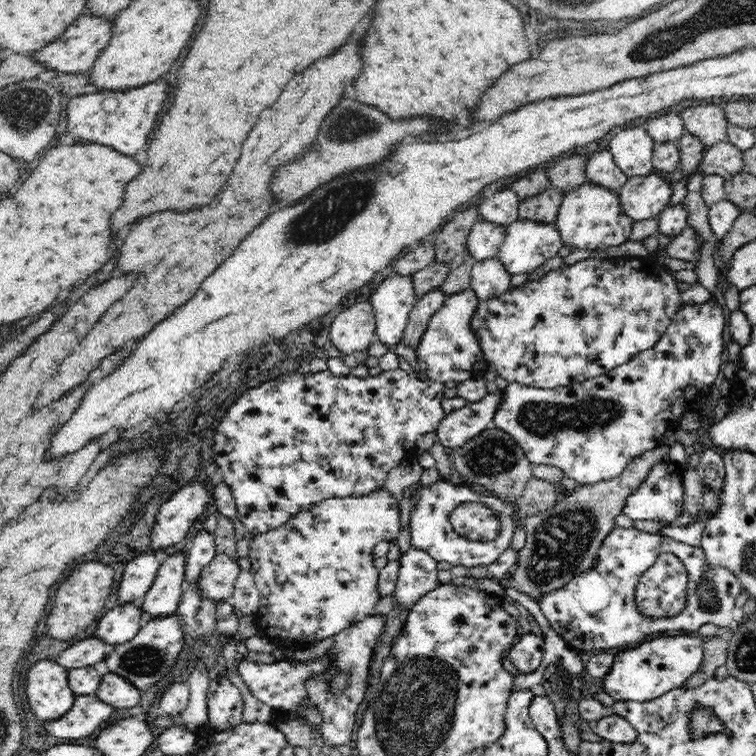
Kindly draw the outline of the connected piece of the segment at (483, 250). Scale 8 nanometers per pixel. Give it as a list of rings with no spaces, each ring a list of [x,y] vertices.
[[[480,218],[469,232],[466,249],[477,262],[495,258],[499,255],[506,234],[507,228],[504,225]]]

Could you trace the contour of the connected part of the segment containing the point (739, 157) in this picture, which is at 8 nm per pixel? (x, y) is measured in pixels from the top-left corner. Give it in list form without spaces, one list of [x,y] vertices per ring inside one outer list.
[[[718,142],[705,150],[695,172],[730,178],[734,174],[743,172],[743,151],[730,142]]]

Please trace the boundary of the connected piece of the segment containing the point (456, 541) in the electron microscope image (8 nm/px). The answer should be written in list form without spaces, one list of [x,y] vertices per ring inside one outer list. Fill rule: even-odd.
[[[441,479],[435,484],[421,487],[419,499],[410,516],[411,546],[427,552],[436,562],[450,562],[450,564],[472,568],[485,564],[492,564],[506,550],[511,548],[512,536],[516,530],[516,522],[526,516],[519,510],[516,502],[506,502],[501,498],[486,495],[479,490],[471,489],[468,485],[453,483],[447,479]],[[462,503],[484,503],[499,518],[499,532],[494,540],[471,541],[457,533],[448,523],[451,512]]]

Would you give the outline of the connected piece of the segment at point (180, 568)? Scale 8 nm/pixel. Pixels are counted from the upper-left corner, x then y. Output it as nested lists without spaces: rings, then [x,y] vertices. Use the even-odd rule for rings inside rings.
[[[178,550],[160,565],[150,590],[140,600],[145,620],[160,619],[178,610],[185,589],[187,555]]]

